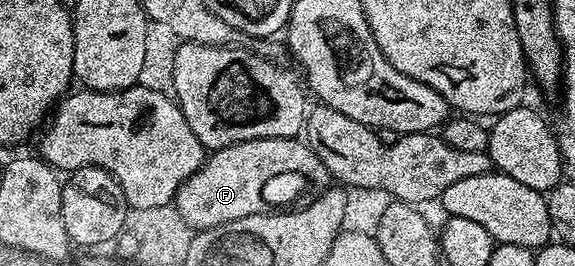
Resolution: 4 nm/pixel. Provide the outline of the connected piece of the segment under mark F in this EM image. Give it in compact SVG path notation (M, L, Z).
M261 138L214 149L177 190L173 207L192 230L216 228L237 218L261 216L268 210L294 205L310 184L315 190L323 190L331 183L321 158L302 139Z

